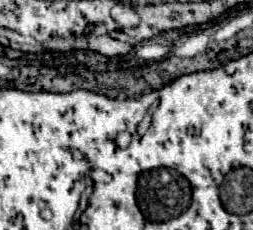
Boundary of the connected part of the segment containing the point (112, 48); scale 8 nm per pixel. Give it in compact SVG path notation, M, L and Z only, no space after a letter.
M100 36L100 38L92 38L90 40L90 48L102 52L104 56L118 56L118 54L126 54L130 48L122 48L122 42L110 36Z

